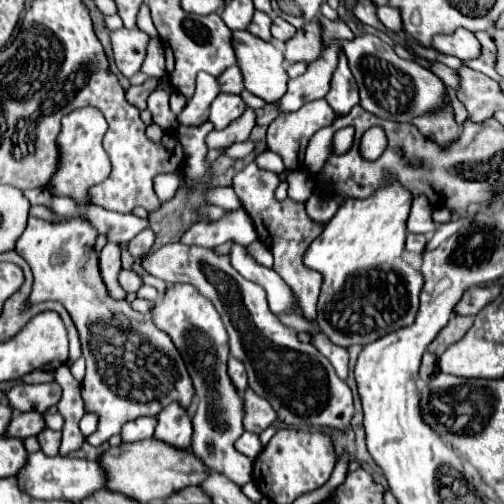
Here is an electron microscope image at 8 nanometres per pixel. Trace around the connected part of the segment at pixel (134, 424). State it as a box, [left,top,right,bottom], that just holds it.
[122,416,156,442]

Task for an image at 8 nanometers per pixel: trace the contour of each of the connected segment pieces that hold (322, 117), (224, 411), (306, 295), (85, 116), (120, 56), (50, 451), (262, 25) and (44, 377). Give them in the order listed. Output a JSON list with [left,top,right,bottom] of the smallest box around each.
[[268,100,336,170],[152,284,252,486],[232,162,324,320],[50,108,110,204],[110,28,148,76],[38,428,60,456],[248,10,272,40],[22,370,54,384]]

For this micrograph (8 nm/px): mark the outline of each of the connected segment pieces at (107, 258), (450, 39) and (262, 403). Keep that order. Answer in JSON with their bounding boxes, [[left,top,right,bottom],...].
[[100,244,126,300],[434,28,480,60],[244,390,278,434]]

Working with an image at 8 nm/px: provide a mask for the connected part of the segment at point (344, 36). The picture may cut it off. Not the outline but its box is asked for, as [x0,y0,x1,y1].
[320,16,354,44]

